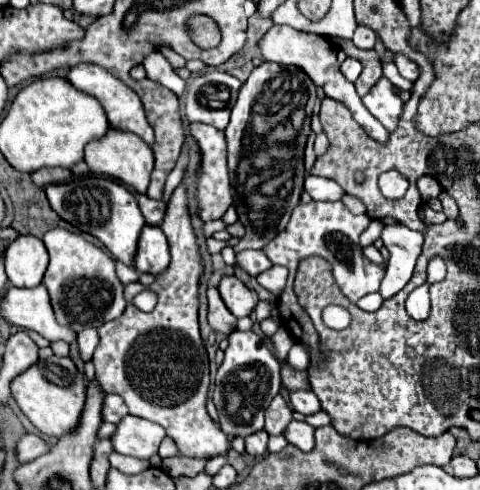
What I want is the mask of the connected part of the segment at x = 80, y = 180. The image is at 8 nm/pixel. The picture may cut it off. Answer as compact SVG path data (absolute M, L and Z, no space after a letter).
M87 175L87 177L75 177L61 185L49 185L45 187L45 193L61 219L97 237L113 255L113 259L129 267L135 267L133 255L137 253L137 241L141 235L141 229L145 227L145 219L137 205L135 195L127 187L123 187L117 181L109 181L105 177Z

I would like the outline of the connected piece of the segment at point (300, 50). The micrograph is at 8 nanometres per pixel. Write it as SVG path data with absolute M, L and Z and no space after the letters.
M275 25L273 35L263 35L259 39L259 49L261 49L263 59L267 59L267 61L277 61L281 65L297 65L299 69L303 69L313 79L313 83L325 91L327 97L343 101L351 109L355 121L369 133L369 137L373 137L381 143L387 141L387 137L389 137L387 129L367 111L367 107L363 105L361 97L355 91L355 85L341 75L339 63L337 63L337 49L333 45L329 45L329 41L325 41L321 35L295 31L293 27L285 27L285 25Z

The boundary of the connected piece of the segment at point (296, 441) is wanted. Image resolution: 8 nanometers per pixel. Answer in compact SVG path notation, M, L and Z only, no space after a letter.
M291 421L283 435L287 437L289 443L293 443L295 447L299 447L301 451L309 451L313 447L313 443L315 443L313 431L315 429L311 425L307 425L305 421L301 421L301 423L299 421Z

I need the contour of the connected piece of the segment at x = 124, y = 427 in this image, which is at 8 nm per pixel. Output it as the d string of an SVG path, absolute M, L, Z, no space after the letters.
M127 415L117 425L117 431L111 435L115 451L131 455L137 459L149 459L157 453L159 443L165 437L165 429L147 419Z

